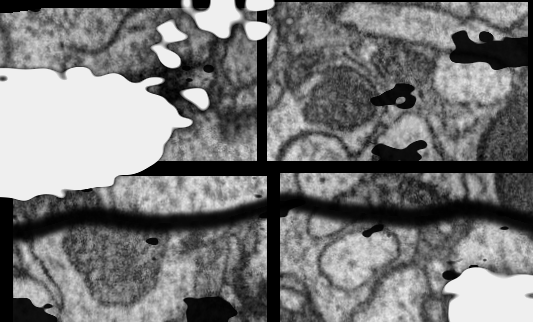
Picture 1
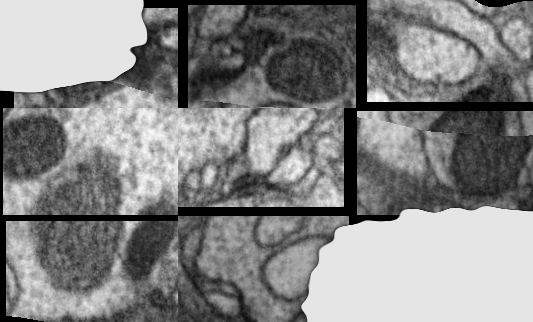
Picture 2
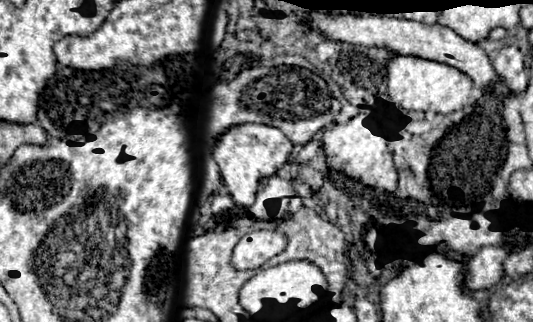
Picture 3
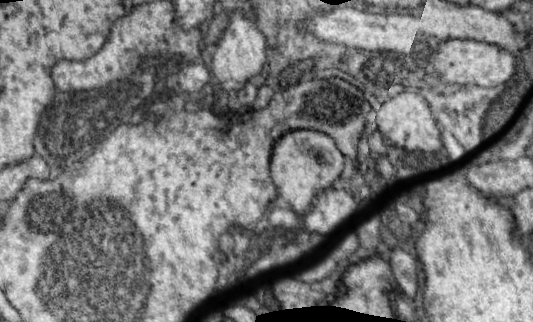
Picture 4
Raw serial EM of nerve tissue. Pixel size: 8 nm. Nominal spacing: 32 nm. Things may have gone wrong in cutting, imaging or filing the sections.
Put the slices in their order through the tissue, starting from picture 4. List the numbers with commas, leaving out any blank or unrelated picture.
4, 1, 3, 2

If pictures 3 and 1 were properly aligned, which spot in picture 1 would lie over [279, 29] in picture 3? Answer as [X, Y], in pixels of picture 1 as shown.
[326, 26]

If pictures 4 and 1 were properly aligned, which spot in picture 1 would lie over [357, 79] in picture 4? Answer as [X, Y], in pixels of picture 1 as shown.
[368, 73]

